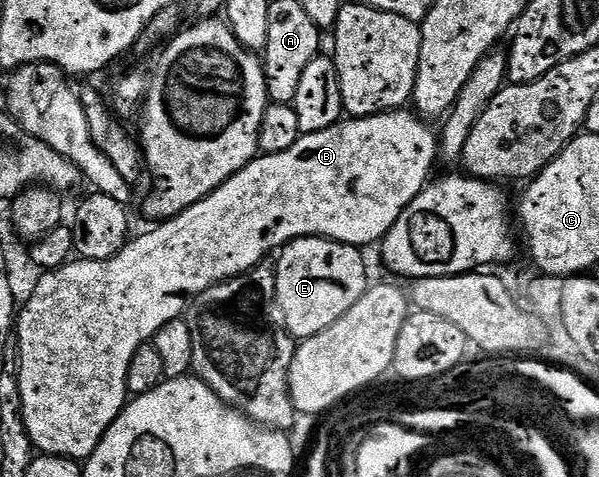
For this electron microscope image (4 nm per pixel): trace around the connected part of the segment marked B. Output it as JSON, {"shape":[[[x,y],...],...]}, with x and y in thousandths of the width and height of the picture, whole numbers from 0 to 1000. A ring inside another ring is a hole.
{"shape":[[[683,229],[643,231],[639,239],[623,239],[613,247],[579,245],[566,254],[561,264],[541,268],[541,277],[508,281],[481,310],[481,319],[466,323],[437,323],[416,340],[401,361],[387,367],[367,394],[361,394],[341,419],[321,428],[307,447],[292,457],[275,459],[257,486],[232,499],[219,497],[210,516],[194,535],[172,549],[145,549],[142,545],[117,545],[109,556],[90,566],[78,566],[72,583],[57,600],[43,644],[35,644],[27,667],[27,717],[30,709],[30,820],[37,832],[37,885],[52,927],[70,952],[92,952],[97,960],[122,960],[142,964],[167,931],[167,922],[180,906],[180,897],[200,872],[200,864],[214,841],[210,799],[214,771],[220,763],[220,746],[235,725],[245,723],[259,700],[287,671],[306,665],[314,650],[314,629],[322,629],[347,604],[364,591],[377,591],[382,583],[399,583],[402,574],[414,574],[427,558],[439,556],[451,530],[469,526],[471,518],[497,499],[551,499],[558,507],[573,507],[583,516],[613,520],[636,509],[644,488],[661,470],[668,444],[688,428],[688,419],[720,379],[718,354],[725,338],[735,331],[735,289],[730,279],[718,275],[720,258],[706,252],[696,237]]]}

